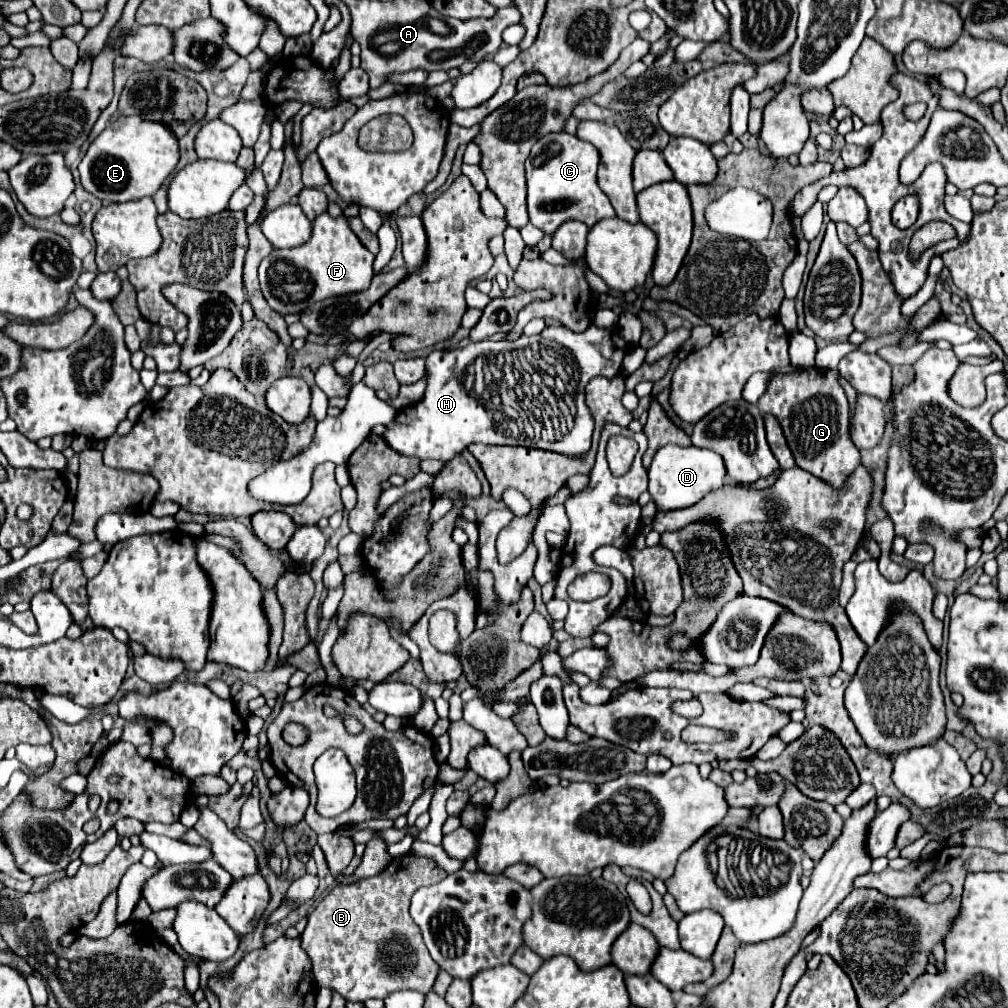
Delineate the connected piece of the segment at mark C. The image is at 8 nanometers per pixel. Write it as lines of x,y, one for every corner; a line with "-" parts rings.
561,131
539,139
525,161
529,221
545,235
553,235
569,219
577,219
587,227
593,227
605,217
615,217
613,205
597,185
597,165
599,151
577,135

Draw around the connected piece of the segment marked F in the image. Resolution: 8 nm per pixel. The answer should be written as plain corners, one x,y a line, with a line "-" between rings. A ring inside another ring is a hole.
329,213
319,215
313,221
313,235
303,247
273,249
259,265
261,291
273,311
281,315
301,313
329,297
367,291
373,279
373,255
363,247
357,235
349,229
345,215
333,219
-
315,289
315,293
313,293

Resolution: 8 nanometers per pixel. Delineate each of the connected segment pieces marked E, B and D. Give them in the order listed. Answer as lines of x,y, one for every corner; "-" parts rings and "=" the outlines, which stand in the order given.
119,117
91,143
79,163
81,185
101,201
137,201
153,197
179,163
179,141
163,123
151,123
141,117
=
403,855
393,859
379,875
351,885
337,885
307,915
307,927
301,935
305,951
313,961
317,987
337,991
347,1001
385,999
395,991
415,989
429,993
439,973
431,959
421,929
409,915
413,893
423,885
439,883
447,873
435,861
=
671,443
661,447
653,457
653,463
649,467
649,493
657,503
659,511
683,509
683,507
695,505
711,491
723,487
725,475
727,475
727,469
725,469
723,457
719,457
715,451
701,449
695,445
679,447

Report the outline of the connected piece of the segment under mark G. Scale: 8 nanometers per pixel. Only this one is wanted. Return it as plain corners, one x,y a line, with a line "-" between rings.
811,367
793,373
777,373
771,377
757,407
779,419
797,467
819,477
833,489
841,489
849,475
861,465
861,453
849,437
847,395
835,369

